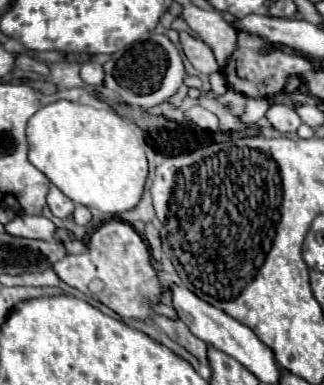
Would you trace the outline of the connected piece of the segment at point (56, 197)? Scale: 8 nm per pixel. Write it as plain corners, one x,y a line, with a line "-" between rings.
49,184
49,192
47,192
47,204
53,212
53,216
57,218
67,218
69,214
73,214
75,204
71,198
67,198
55,184

